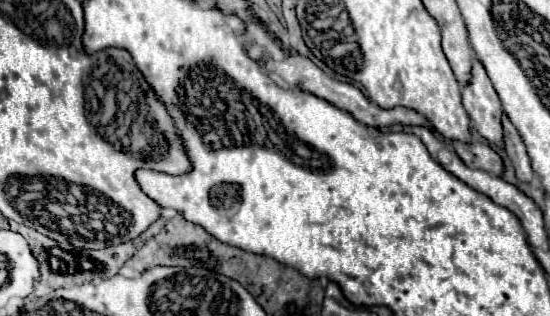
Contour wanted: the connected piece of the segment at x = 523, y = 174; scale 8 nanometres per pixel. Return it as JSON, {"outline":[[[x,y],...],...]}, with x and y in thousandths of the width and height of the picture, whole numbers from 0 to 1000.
{"outline":[[[916,367],[913,373],[913,399],[916,399],[916,456],[920,456],[920,487],[938,538],[938,563],[945,576],[967,576],[971,570],[971,544],[964,532],[964,500],[956,487],[956,462],[942,424],[942,411],[935,405],[935,392]]]}

